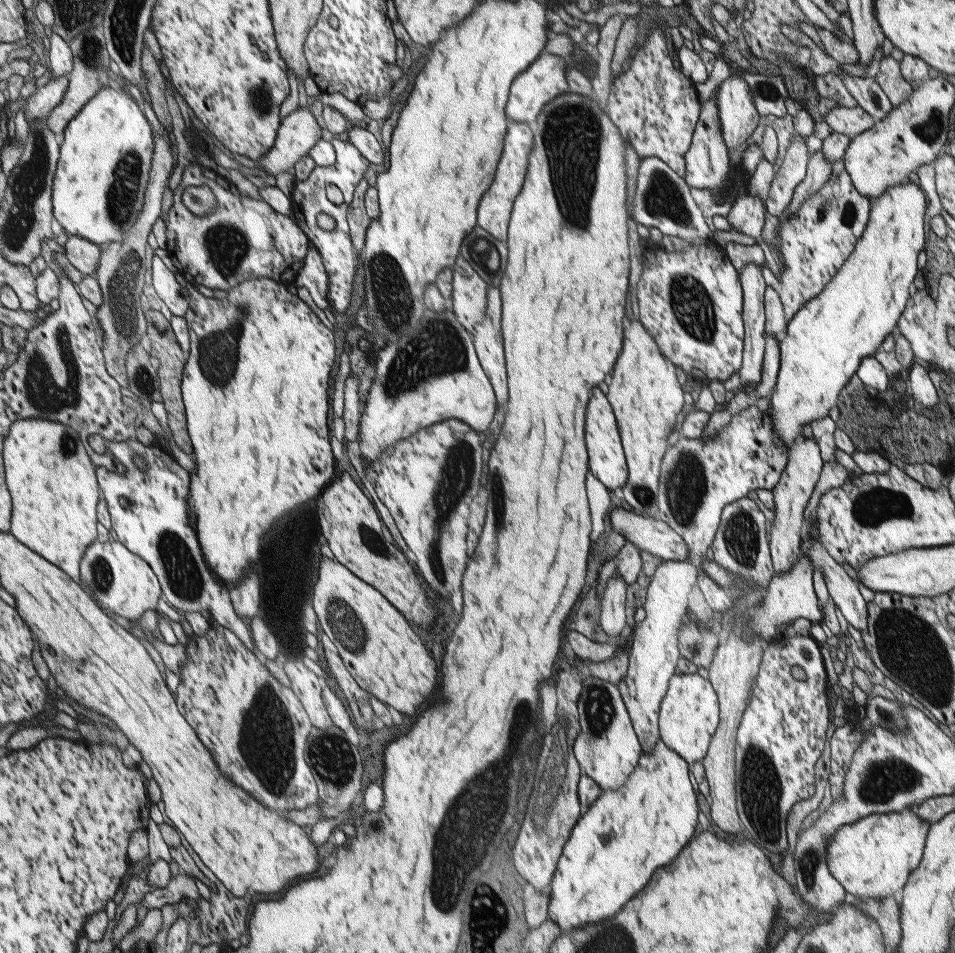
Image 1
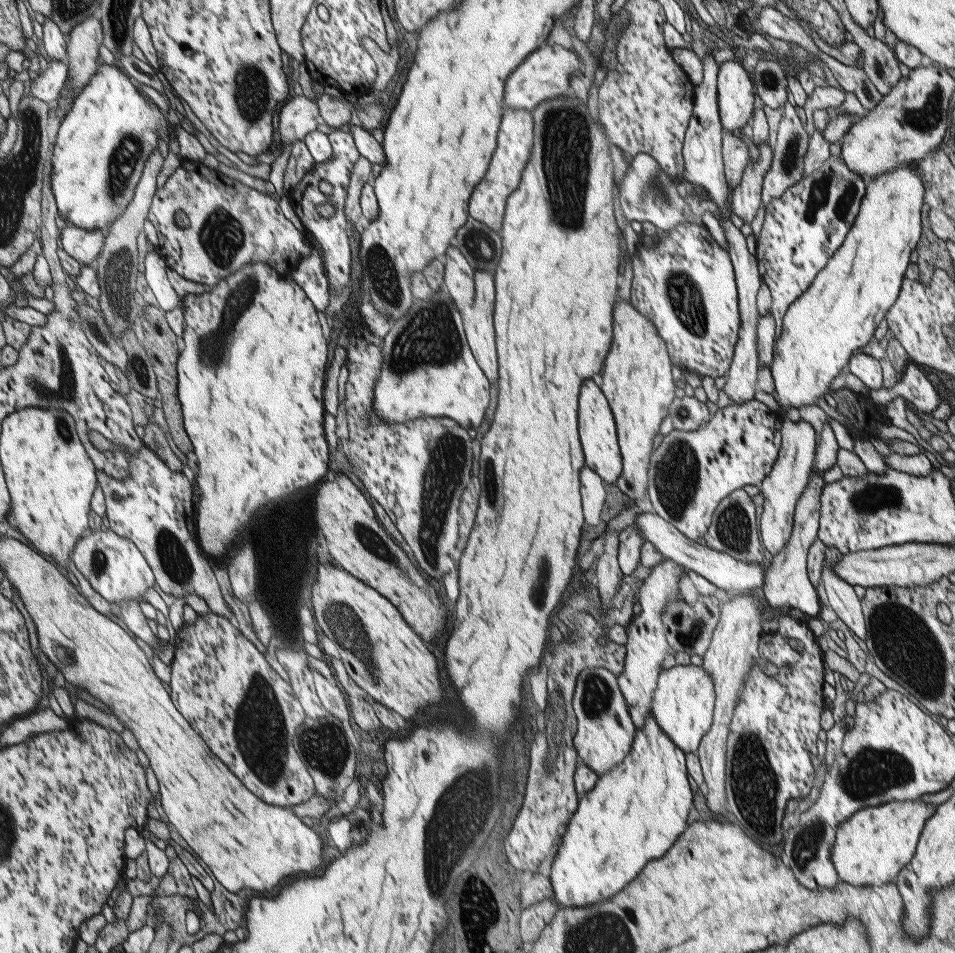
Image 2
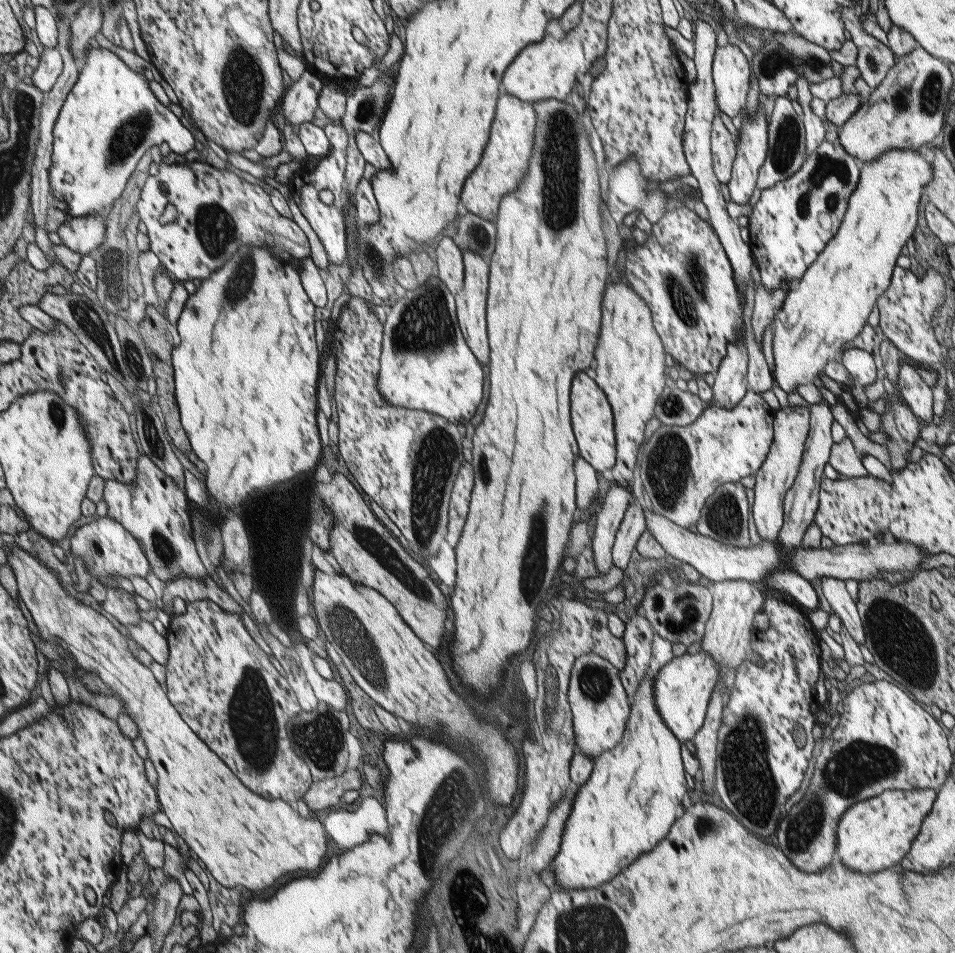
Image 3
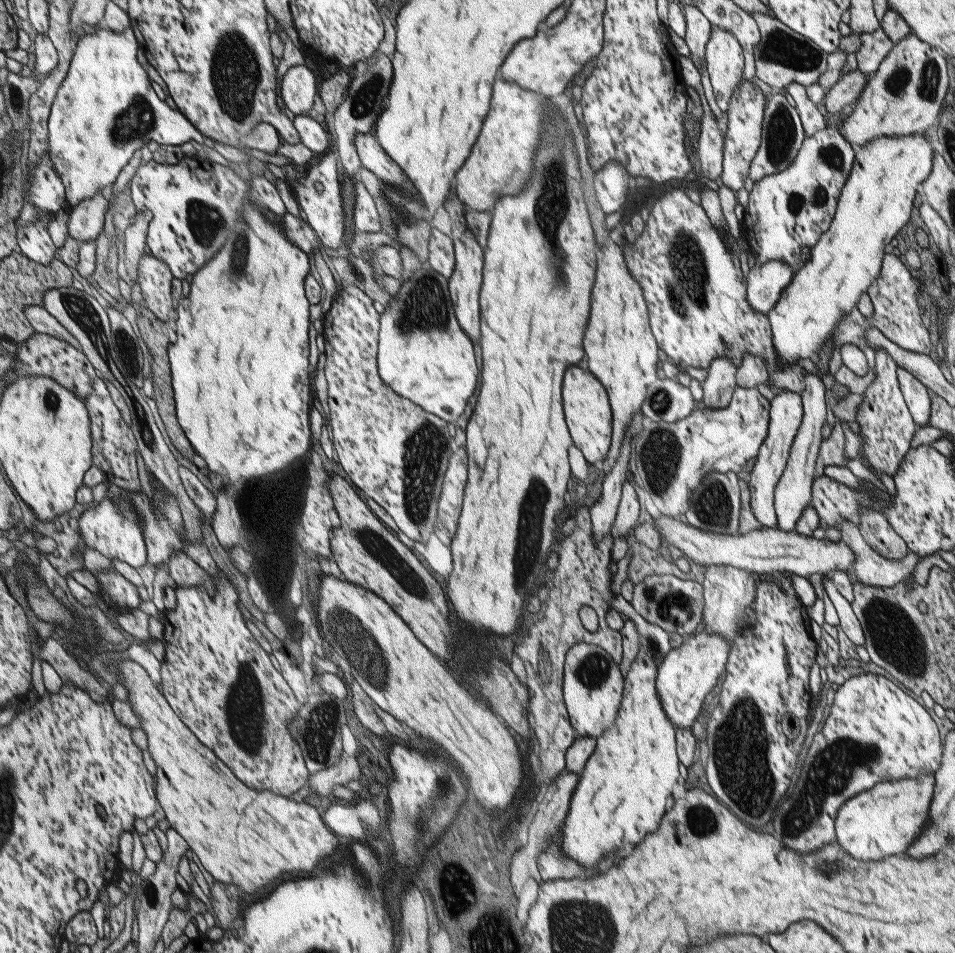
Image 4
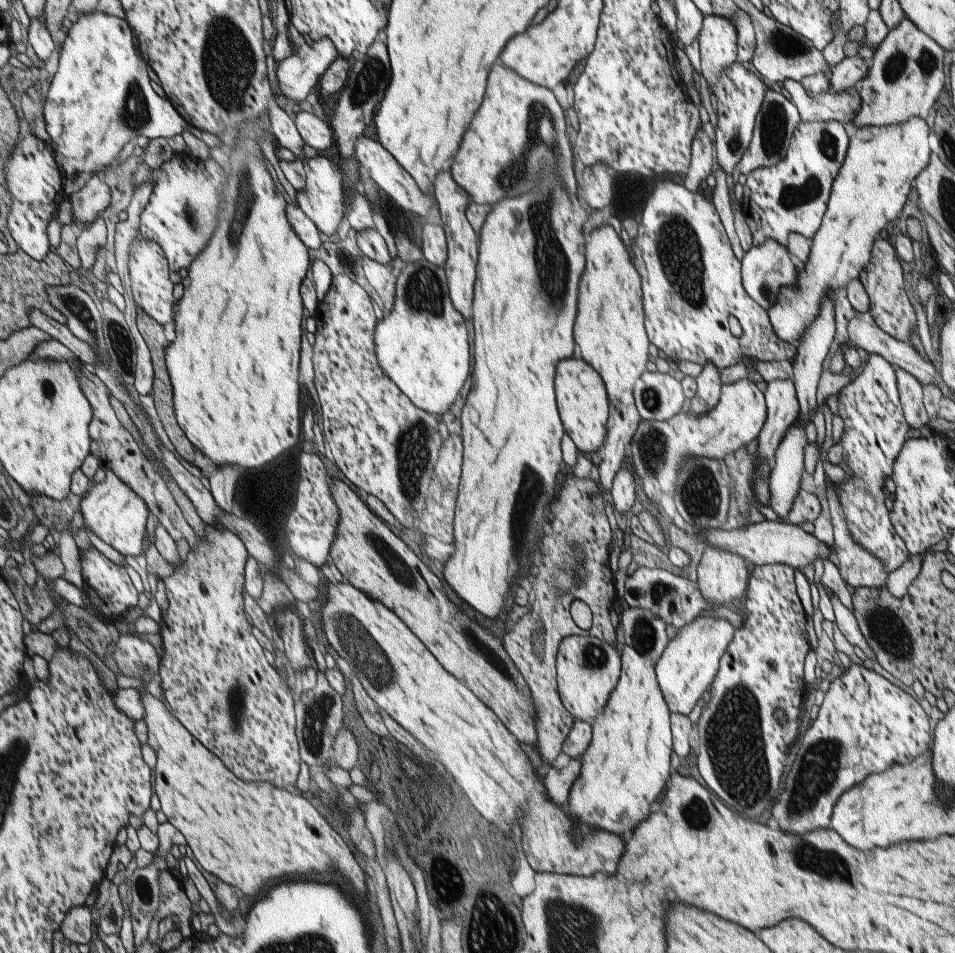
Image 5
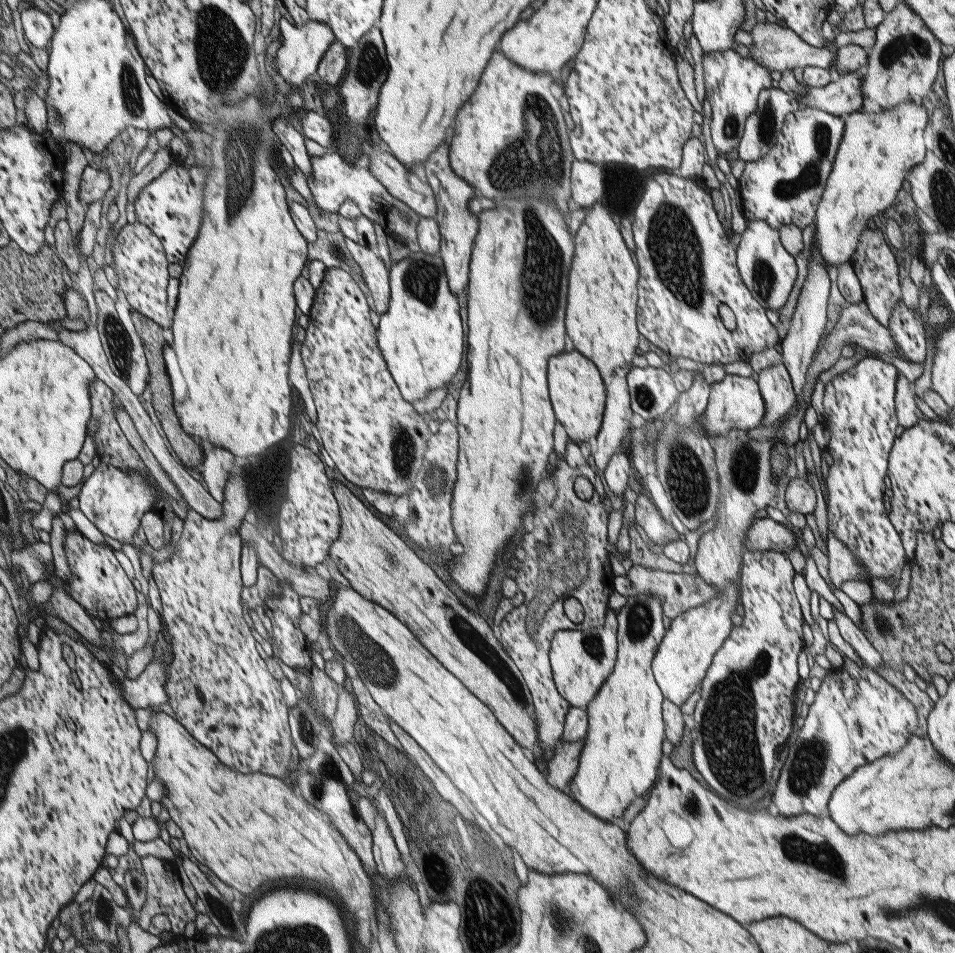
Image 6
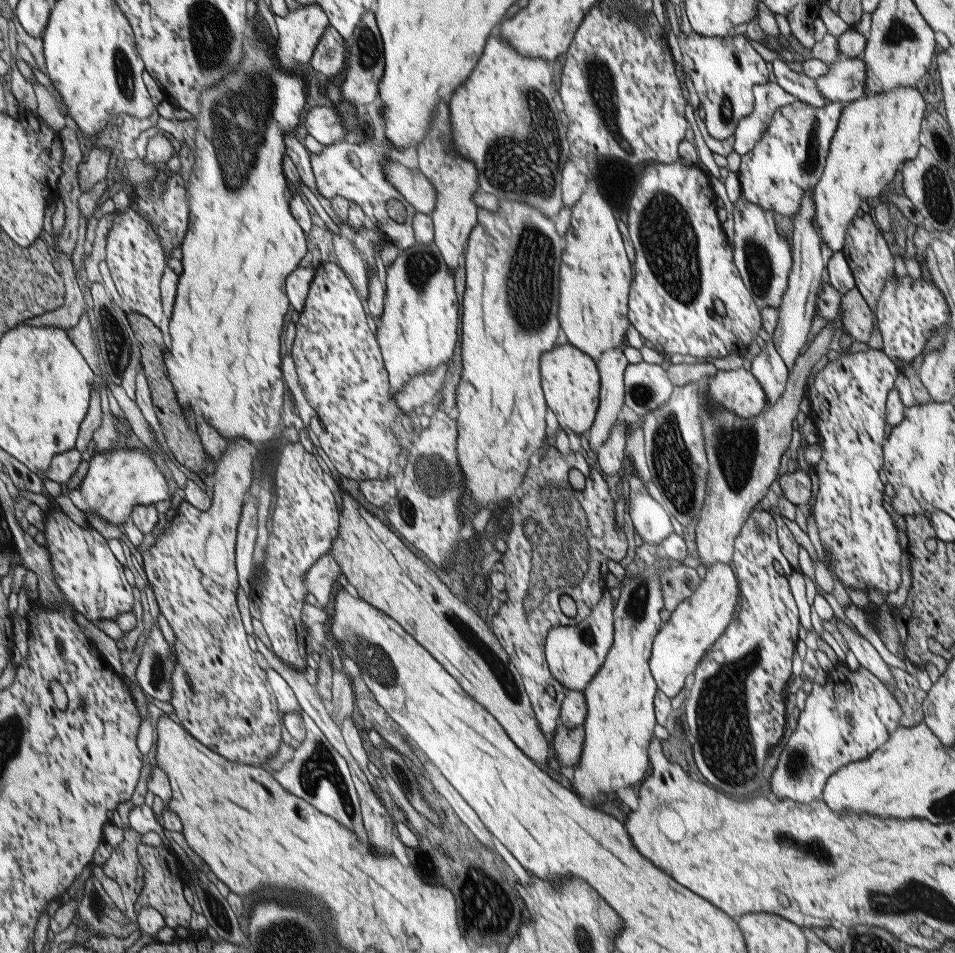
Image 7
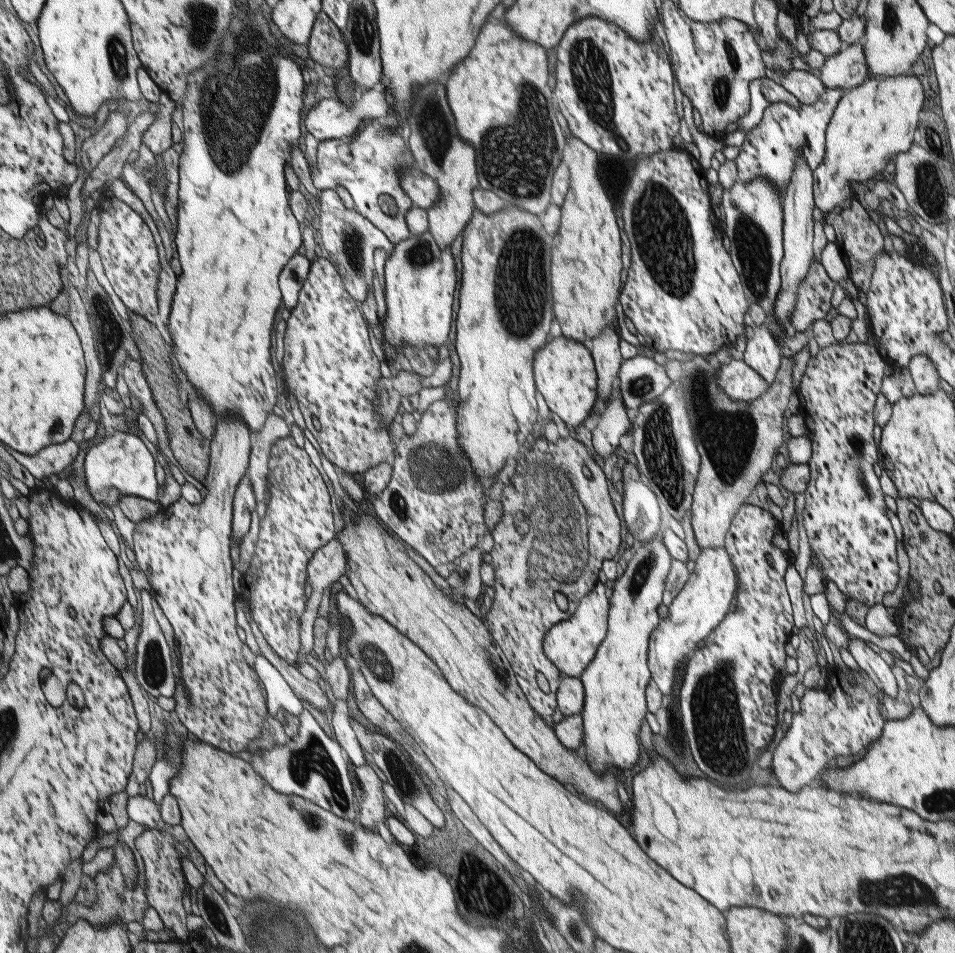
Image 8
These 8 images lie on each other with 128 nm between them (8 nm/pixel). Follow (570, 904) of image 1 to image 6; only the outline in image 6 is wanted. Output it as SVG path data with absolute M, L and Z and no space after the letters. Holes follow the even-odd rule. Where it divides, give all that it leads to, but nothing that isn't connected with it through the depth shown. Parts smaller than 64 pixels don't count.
M638 593L627 597L624 607L617 611L618 652L612 673L602 683L593 702L587 710L588 731L579 756L576 775L568 790L574 799L589 809L591 813L602 816L602 820L612 820L624 815L624 811L636 796L644 796L654 788L656 774L660 774L662 762L662 743L664 743L664 720L662 718L662 701L665 699L661 687L657 684L650 670L652 656L656 656L658 647L664 639L664 620L662 620L662 603L656 595Z

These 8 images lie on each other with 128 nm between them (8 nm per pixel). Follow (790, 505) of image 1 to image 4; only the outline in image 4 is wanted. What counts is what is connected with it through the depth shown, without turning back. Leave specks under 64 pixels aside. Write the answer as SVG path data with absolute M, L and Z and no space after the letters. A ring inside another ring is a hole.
M775 390L775 396L770 401L769 428L766 439L760 445L756 463L752 466L750 481L748 482L751 497L751 509L754 516L764 527L777 526L777 514L774 508L774 488L784 471L794 436L800 427L804 410L801 395L788 390Z

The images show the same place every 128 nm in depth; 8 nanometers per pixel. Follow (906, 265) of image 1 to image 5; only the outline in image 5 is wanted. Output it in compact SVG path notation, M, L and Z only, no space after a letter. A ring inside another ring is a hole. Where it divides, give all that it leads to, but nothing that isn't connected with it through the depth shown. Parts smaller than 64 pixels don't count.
M914 115L902 123L892 125L856 127L853 121L847 124L849 150L846 151L845 162L840 167L834 183L832 183L828 209L822 217L820 229L814 233L814 238L812 238L813 246L810 256L798 276L796 286L784 288L777 304L774 304L774 307L769 310L774 332L782 340L796 345L802 339L802 335L806 334L806 327L810 327L810 323L818 315L822 296L834 294L836 289L846 288L850 280L860 278L860 271L870 261L872 243L876 242L878 237L884 239L880 236L880 231L886 227L888 222L893 222L900 215L910 193L910 188L914 185L918 175L921 174L922 169L928 166L928 158L932 152L928 148L930 126L926 122L928 120Z

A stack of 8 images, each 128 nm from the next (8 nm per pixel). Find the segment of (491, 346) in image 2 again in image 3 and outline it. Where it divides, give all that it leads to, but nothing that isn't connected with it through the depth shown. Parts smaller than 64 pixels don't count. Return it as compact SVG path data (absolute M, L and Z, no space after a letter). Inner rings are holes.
M470 249L462 251L462 260L464 260L464 285L458 293L454 294L457 318L461 331L472 347L472 351L477 355L477 359L488 366L490 363L490 346L486 311L489 302L489 263L482 258L482 255L470 251Z

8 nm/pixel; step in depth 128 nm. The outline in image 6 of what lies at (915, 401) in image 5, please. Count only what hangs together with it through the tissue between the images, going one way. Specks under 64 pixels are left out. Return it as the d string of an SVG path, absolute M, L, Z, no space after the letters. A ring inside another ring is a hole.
M904 375L898 376L894 402L897 422L904 429L911 428L914 424L917 424L921 420L926 420L927 418L918 408L914 399L915 396L914 384Z

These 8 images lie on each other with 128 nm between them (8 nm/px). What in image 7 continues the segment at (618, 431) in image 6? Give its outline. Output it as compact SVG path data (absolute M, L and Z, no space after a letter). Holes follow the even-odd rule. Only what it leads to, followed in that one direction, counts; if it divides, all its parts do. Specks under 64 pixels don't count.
M620 347L602 352L598 359L602 376L601 406L598 407L596 422L590 428L589 438L591 449L596 453L599 446L608 439L612 426L621 419L626 366L628 360Z

